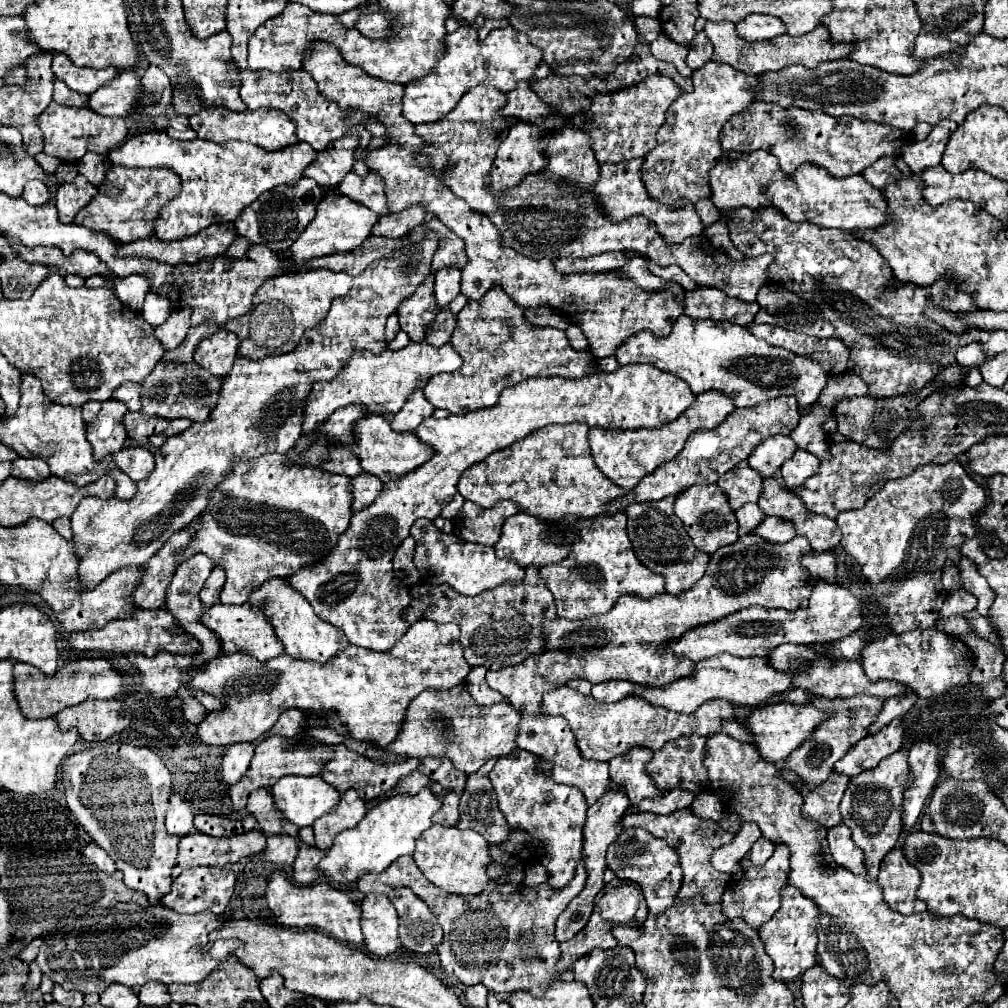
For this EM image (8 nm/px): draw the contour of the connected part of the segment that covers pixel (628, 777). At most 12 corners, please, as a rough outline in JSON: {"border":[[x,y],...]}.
{"border":[[633,748],[609,762],[611,784],[631,804],[663,796],[645,772],[653,752]]}

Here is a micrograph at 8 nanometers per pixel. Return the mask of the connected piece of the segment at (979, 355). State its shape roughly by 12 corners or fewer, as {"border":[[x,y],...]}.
{"border":[[981,344],[963,346],[957,362],[965,368],[981,366],[985,356]]}

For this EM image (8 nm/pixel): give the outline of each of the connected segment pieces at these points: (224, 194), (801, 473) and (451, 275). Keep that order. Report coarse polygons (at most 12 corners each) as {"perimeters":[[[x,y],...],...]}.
{"perimeters":[[[131,136],[109,160],[171,168],[181,192],[155,236],[233,222],[259,194],[295,184],[317,152],[307,142]],[[797,450],[781,468],[787,488],[819,470],[819,458]],[[459,268],[435,272],[435,296],[445,308],[459,294]]]}

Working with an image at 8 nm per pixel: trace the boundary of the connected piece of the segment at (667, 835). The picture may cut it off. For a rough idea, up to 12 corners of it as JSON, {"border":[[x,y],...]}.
{"border":[[691,808],[667,816],[627,814],[623,828],[647,828],[677,850],[679,898],[709,904],[731,876],[709,858],[733,840]]}

